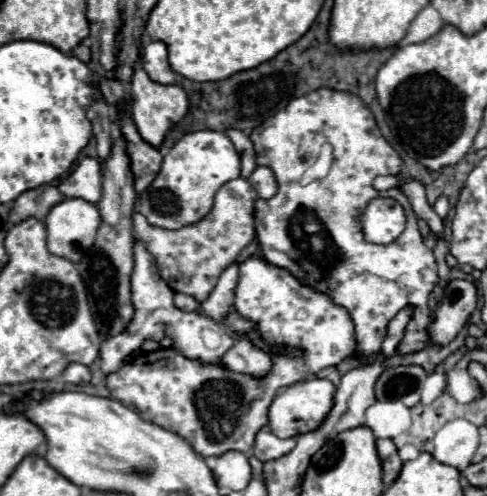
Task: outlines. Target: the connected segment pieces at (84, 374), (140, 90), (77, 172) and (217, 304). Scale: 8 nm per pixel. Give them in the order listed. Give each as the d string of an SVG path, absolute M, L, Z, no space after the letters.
M72 362L72 364L70 364L70 366L66 366L66 370L62 372L62 378L64 378L66 382L70 382L70 384L80 386L80 384L88 384L92 376L90 376L88 366L78 364L78 362Z
M136 68L130 84L130 100L132 100L132 120L140 136L152 144L160 146L168 130L180 122L188 110L188 96L180 84L158 84L152 82L144 68Z
M84 158L80 164L60 180L58 190L66 198L82 198L86 202L96 204L102 194L102 164L98 158Z
M234 262L234 264L230 264L230 266L222 272L222 276L220 276L214 292L208 296L208 300L200 306L198 312L214 318L216 322L222 322L224 316L226 316L226 312L232 308L236 280L238 280L238 264Z

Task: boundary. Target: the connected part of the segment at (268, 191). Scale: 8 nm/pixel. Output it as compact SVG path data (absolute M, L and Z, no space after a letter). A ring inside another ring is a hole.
M258 166L252 176L248 178L248 182L254 186L254 190L258 192L260 198L272 198L278 190L278 184L276 184L276 178L272 174L270 168L266 166Z

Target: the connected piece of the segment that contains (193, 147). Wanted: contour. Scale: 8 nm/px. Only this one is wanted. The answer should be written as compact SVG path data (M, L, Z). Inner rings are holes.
M190 132L180 138L164 156L158 176L138 198L138 212L142 212L152 226L178 230L202 220L210 212L214 194L220 190L220 186L238 176L240 158L234 150L234 144L224 132Z

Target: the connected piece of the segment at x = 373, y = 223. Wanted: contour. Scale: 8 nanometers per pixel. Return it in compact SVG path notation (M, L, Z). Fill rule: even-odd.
M374 198L360 214L360 226L364 240L374 244L390 244L402 234L406 226L406 216L396 200Z

